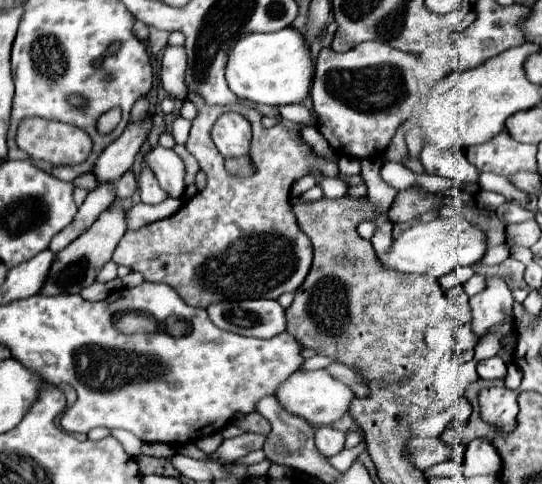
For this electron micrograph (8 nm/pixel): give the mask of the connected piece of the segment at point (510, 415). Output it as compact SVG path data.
M483 388L477 394L481 420L493 426L497 432L511 432L519 411L517 394L509 388Z

